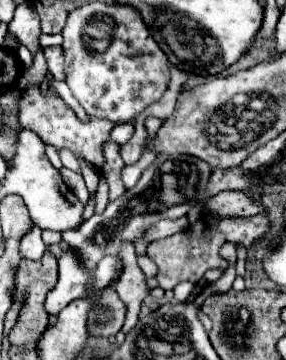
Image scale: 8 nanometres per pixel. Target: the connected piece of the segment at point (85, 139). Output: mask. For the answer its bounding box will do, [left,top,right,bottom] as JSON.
[17,85,115,169]

